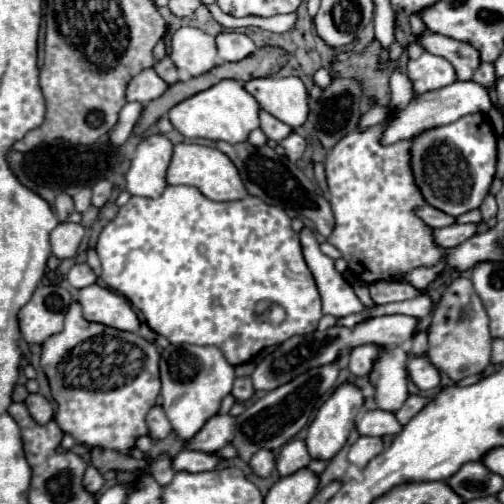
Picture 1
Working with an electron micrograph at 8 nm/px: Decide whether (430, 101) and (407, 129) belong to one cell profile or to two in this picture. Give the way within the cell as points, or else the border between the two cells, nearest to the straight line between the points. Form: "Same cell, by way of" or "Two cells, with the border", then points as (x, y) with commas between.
Same cell, by way of (419, 117)

